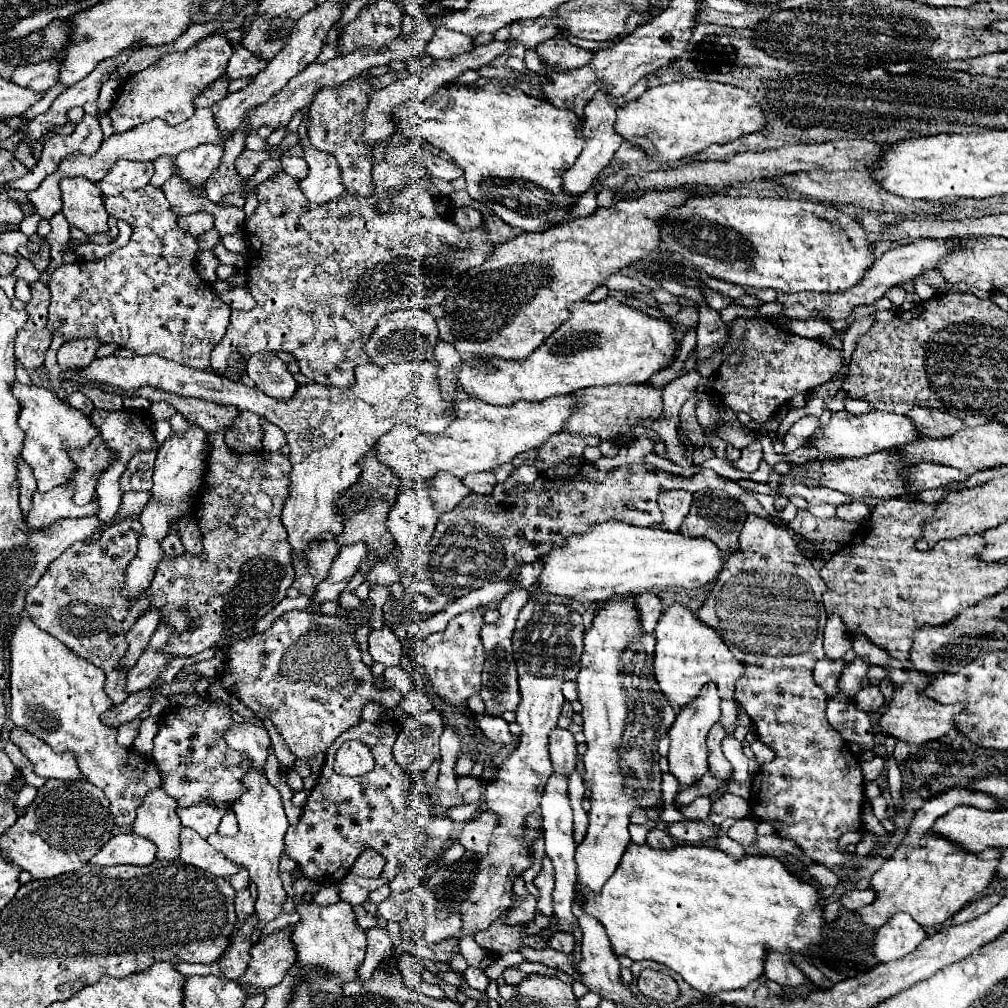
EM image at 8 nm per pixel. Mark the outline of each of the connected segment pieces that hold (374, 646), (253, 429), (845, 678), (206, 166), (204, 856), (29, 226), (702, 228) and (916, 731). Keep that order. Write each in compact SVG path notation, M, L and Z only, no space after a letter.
M389 627L371 631L369 635L369 653L375 663L383 663L385 667L399 665L401 661L401 643Z
M239 411L239 417L225 429L225 439L235 453L261 451L261 417L251 411Z
M859 657L853 663L845 665L843 675L841 675L839 683L837 683L839 691L845 697L851 699L861 687L867 687L869 685L869 681L867 681L867 669L869 669L869 665L863 659L859 659Z
M201 145L193 151L183 151L175 157L175 175L181 177L185 185L189 185L193 195L205 195L203 183L217 169L217 163L221 161L221 151L223 145Z
M181 829L181 861L187 865L193 865L197 869L203 869L217 877L231 877L239 871L239 865L233 861L227 861L227 857L219 851L215 851L199 833L193 829Z
M33 207L32 214L29 215L28 217L26 217L25 219L23 219L23 221L20 223L20 228L19 229L25 235L30 237L34 233L37 233L38 224L39 224L40 219L41 219L41 217L39 216L37 211Z
M723 193L695 195L681 207L665 213L661 223L661 241L667 251L679 253L685 263L705 271L709 277L741 287L771 287L785 293L845 291L859 283L875 257L865 231L849 215L829 205L783 197L731 197Z
M893 671L889 673L889 681L895 687L895 695L893 699L885 705L879 725L881 725L881 733L887 737L895 737L899 741L907 741L907 743L927 743L927 741L935 741L943 735L947 735L953 729L953 721L951 717L957 713L959 707L955 705L941 705L935 703L927 697L923 697L919 691L921 687L925 687L927 683L931 683L931 675L925 673L917 673L917 671Z

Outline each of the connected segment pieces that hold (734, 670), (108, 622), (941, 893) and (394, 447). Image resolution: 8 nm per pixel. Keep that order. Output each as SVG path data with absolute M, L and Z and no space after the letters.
M679 603L667 607L655 627L655 639L655 679L659 683L659 691L675 709L687 707L709 681L717 685L721 699L733 699L735 681L743 675L743 665L733 657L721 637L711 627L703 625L687 607Z
M115 523L97 543L73 543L47 567L45 575L25 597L25 611L41 629L105 671L105 691L115 705L127 699L125 673L117 671L117 663L125 655L125 633L149 607L147 591L137 603L129 605L119 593L125 581L125 567L137 553L137 535L141 535L141 523Z
M953 787L945 793L939 793L925 801L925 805L915 814L901 845L895 853L881 865L881 869L871 877L871 889L875 891L875 901L867 907L861 907L855 917L877 931L885 925L895 913L905 911L909 913L921 927L935 927L949 921L957 911L969 905L975 895L979 895L995 877L995 865L999 859L999 849L987 849L981 853L969 853L961 847L945 841L941 837L929 837L921 847L921 837L931 833L931 827L939 818L957 807L957 805L971 805L981 809L997 809L999 803L991 795L981 795L967 791L963 787Z
M573 395L551 397L539 403L517 401L507 407L489 405L481 399L463 399L453 403L455 421L439 435L419 433L409 425L397 425L383 435L375 445L375 457L389 467L403 481L423 481L435 477L439 471L447 471L457 479L467 473L493 471L503 463L513 461L519 453L529 451L545 443L553 433L561 431L569 411L573 411Z

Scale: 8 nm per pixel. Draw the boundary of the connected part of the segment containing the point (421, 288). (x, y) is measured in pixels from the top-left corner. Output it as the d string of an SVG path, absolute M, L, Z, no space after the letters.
M279 171L275 175L271 175L269 179L265 179L259 187L257 187L257 199L259 199L259 207L255 209L255 213L251 215L251 219L245 221L245 231L247 231L247 241L251 245L251 253L249 253L249 265L247 265L247 287L251 291L251 295L255 297L257 305L251 311L233 311L231 313L231 323L227 327L227 333L223 337L223 341L213 349L211 355L211 367L215 373L223 375L225 373L225 363L229 359L229 355L237 349L241 351L241 355L247 359L253 353L259 351L287 351L291 355L295 355L297 365L301 369L303 375L307 375L309 379L313 379L319 385L325 387L351 387L355 383L355 367L357 365L365 365L367 363L367 355L363 353L363 345L365 339L369 339L369 333L373 331L373 327L377 325L377 321L391 311L401 311L401 309L421 309L421 311L430 312L435 318L441 318L445 315L445 307L441 303L445 301L445 295L451 291L451 287L455 287L457 279L461 277L461 273L465 273L469 267L477 267L481 265L485 259L489 259L493 245L489 243L489 235L487 231L473 229L473 231L459 231L457 227L453 227L453 221L449 217L441 217L435 211L435 199L423 191L423 187L419 185L407 185L405 189L401 189L395 197L393 197L393 211L383 215L375 209L375 199L373 197L361 197L357 199L355 195L341 195L337 199L333 199L327 205L315 205L311 203L299 189L299 179L289 177L287 173Z

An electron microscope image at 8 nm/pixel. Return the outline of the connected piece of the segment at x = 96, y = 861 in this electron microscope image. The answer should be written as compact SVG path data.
M121 833L107 841L107 845L89 859L89 865L149 865L155 861L155 847L149 839L133 833Z

